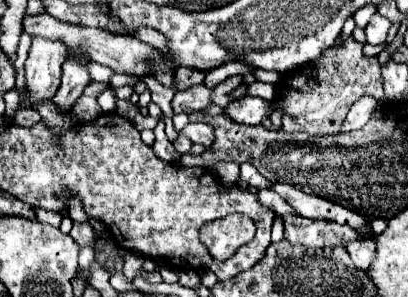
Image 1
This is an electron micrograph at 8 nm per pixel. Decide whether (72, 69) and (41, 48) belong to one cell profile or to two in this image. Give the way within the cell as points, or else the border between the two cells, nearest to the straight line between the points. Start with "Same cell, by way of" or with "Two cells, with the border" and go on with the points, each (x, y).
Two cells, with the border (52, 100), (54, 98), (54, 95), (56, 94), (56, 91), (58, 91), (59, 84), (61, 83), (62, 65), (67, 61), (70, 52)

